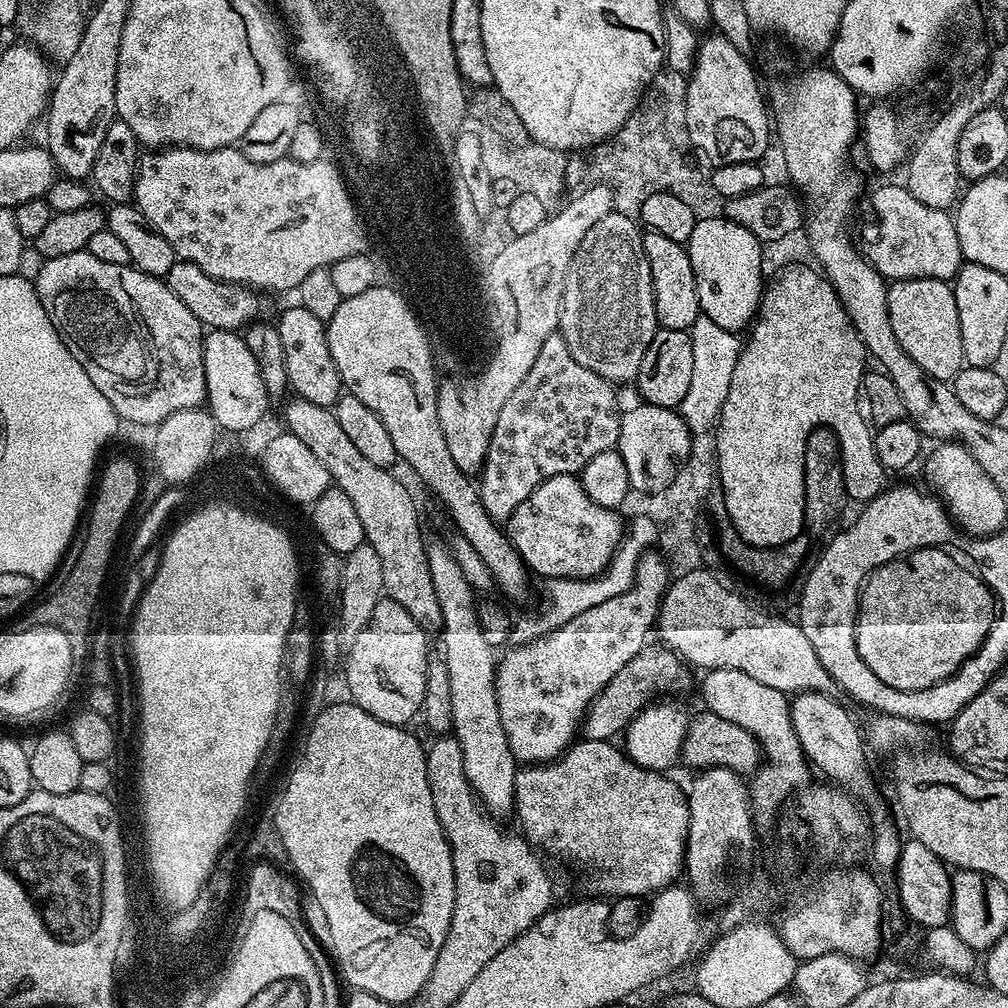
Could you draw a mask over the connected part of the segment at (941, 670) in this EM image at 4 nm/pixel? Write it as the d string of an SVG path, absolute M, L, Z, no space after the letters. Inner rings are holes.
M908 592L908 596L866 596L860 593L860 610L856 613L856 645L858 654L874 674L886 686L894 686L894 690L926 690L943 680L949 680L962 666L962 662L969 660L982 646L986 634L990 634L990 626L996 622L998 615L998 601L995 596L932 596L932 592Z

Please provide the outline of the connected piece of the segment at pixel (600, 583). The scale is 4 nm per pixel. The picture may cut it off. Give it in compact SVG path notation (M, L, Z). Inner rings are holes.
M617 552L612 556L611 562L597 576L576 577L574 579L547 579L544 588L544 600L540 611L532 610L522 613L518 618L513 619L510 632L508 634L507 645L516 647L524 645L529 640L534 640L548 632L561 628L571 618L577 617L585 610L598 606L607 599L614 598L615 595L625 593L632 585L632 575L635 567L627 565Z

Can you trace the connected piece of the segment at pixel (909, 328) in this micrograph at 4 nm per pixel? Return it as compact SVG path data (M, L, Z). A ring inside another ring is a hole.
M934 278L897 280L888 284L890 326L906 354L939 380L953 381L965 367L962 330L958 326L958 306L952 284Z

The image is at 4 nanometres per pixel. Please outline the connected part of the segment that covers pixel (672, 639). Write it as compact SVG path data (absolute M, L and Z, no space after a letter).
M707 567L694 570L685 577L678 577L669 583L667 592L660 601L658 617L659 631L664 631L663 647L676 653L685 664L699 670L742 670L750 674L765 686L771 686L785 694L797 692L821 692L823 696L832 696L837 691L834 678L826 674L810 638L801 630L795 619L783 620L780 616L771 616L752 604L747 604L736 592L731 592Z

